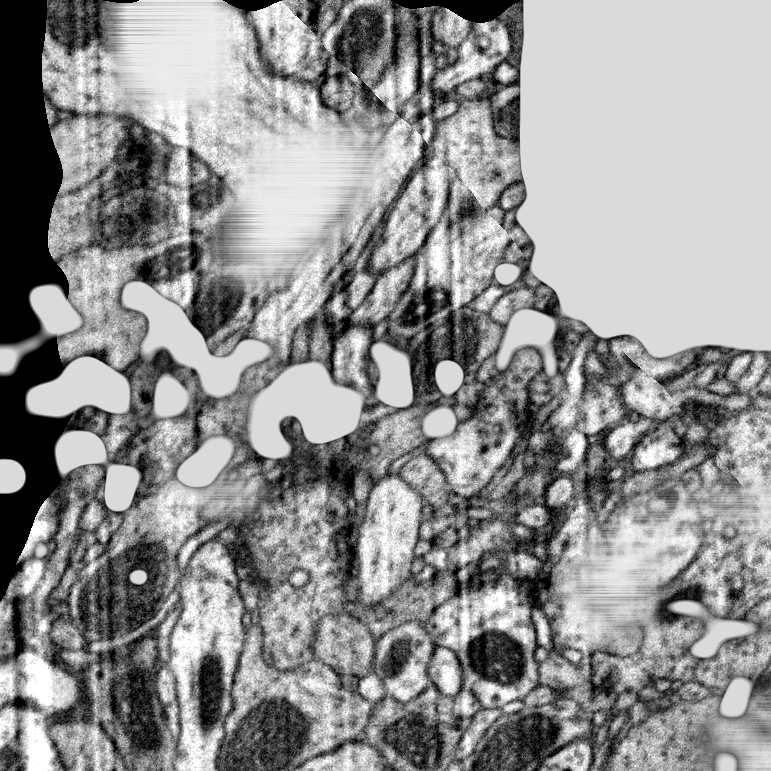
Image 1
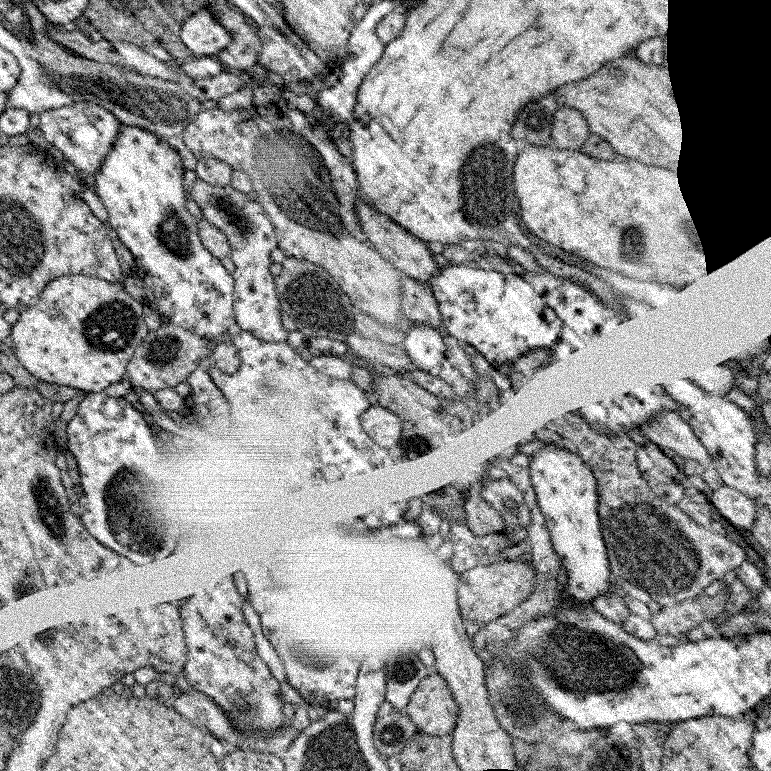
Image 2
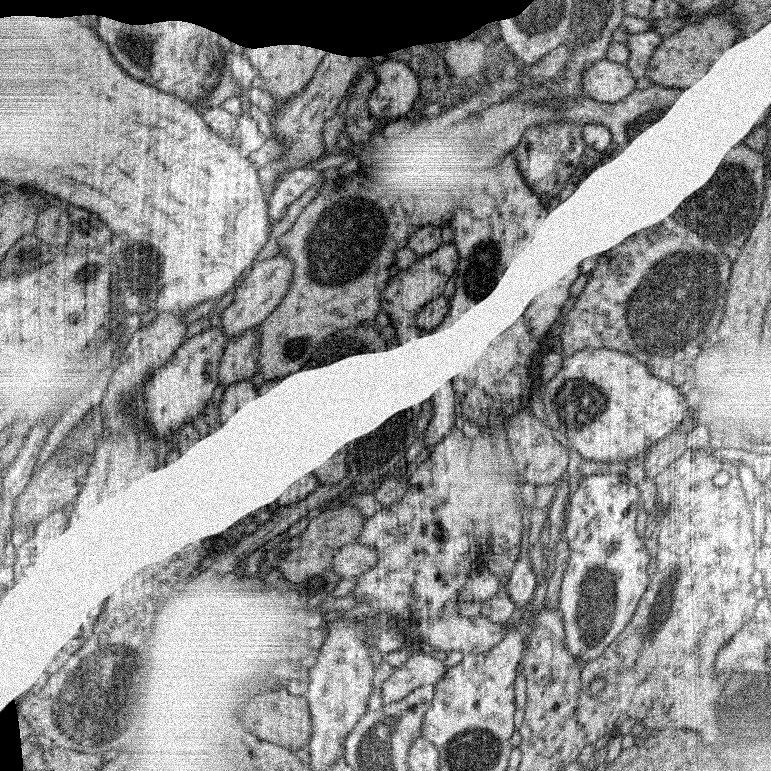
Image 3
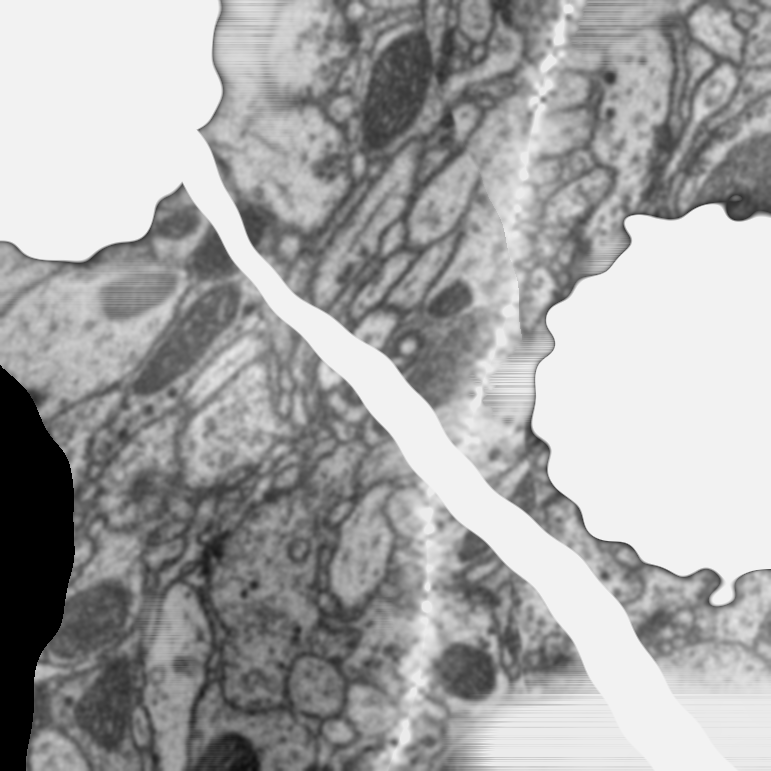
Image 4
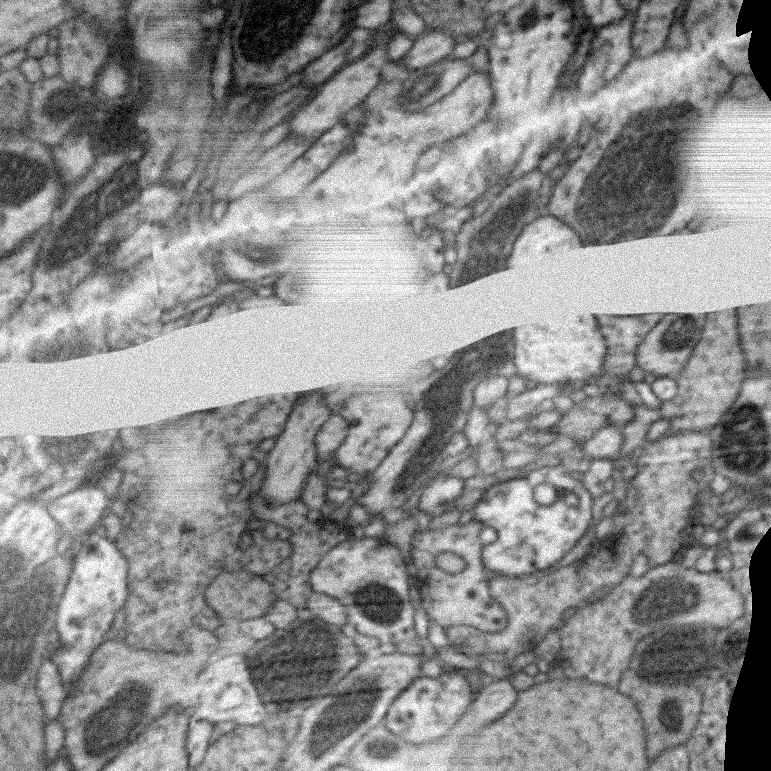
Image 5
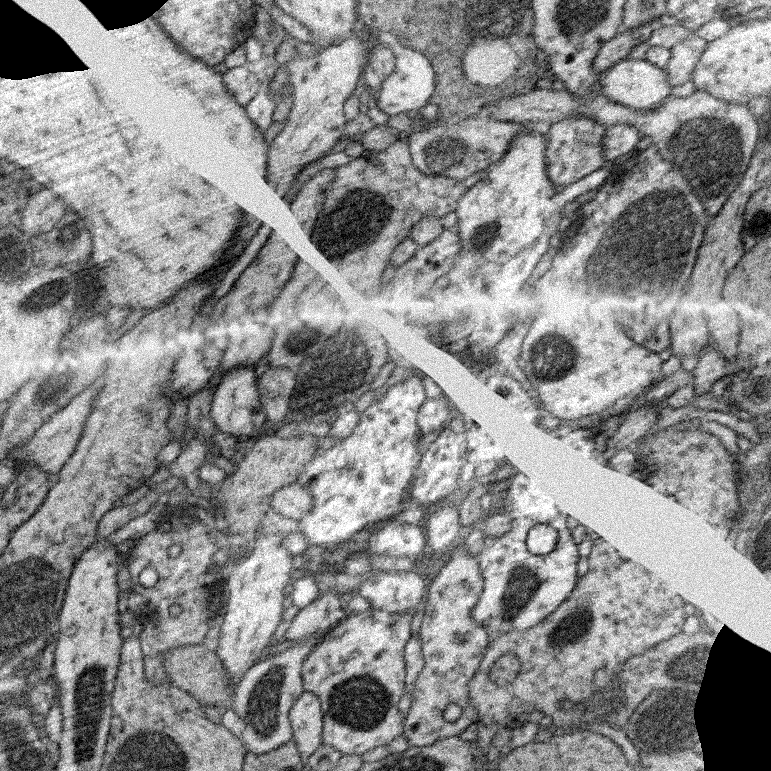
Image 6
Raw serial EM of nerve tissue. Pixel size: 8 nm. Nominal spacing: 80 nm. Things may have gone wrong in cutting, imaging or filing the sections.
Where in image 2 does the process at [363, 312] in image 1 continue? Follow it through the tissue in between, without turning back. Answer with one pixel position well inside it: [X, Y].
[417, 304]

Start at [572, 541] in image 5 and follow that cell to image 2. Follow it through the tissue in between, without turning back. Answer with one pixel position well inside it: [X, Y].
[128, 501]

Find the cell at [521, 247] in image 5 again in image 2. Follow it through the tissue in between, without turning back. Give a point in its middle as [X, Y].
[82, 332]

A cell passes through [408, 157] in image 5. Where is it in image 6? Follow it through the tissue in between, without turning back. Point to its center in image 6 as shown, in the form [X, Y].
[376, 201]

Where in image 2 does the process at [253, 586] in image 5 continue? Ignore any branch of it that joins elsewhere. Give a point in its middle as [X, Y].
[486, 593]

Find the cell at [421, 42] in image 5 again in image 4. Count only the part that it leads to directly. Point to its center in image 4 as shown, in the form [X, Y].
[587, 59]

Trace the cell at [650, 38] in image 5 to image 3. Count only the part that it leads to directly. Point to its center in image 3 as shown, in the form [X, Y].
[640, 47]

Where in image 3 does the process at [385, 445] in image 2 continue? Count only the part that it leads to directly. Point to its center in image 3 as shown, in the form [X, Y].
[353, 561]

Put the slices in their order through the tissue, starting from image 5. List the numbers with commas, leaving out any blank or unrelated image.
5, 4, 1, 6, 3, 2

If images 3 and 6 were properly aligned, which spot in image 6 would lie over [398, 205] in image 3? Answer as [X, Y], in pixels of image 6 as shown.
[403, 193]

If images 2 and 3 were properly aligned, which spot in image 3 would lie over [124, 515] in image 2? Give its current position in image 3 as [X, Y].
[605, 600]

